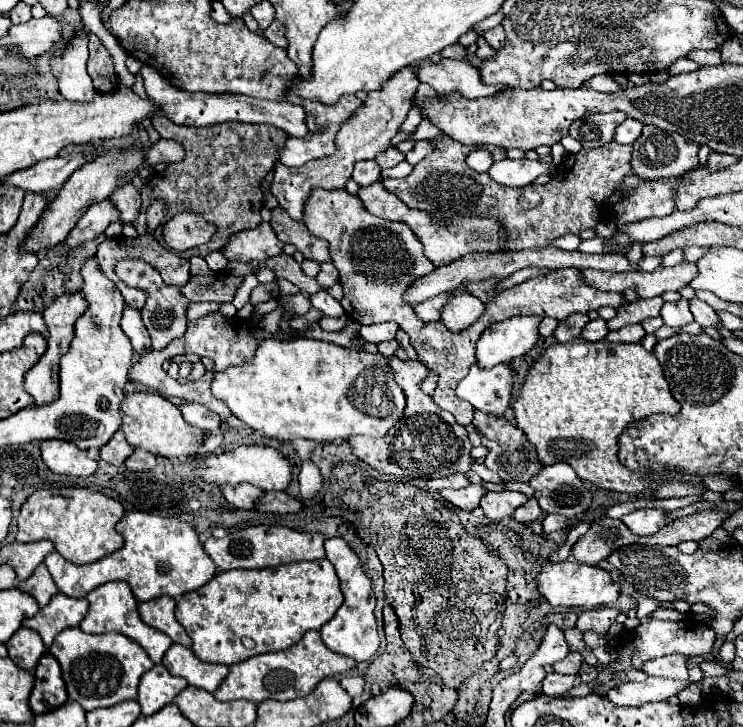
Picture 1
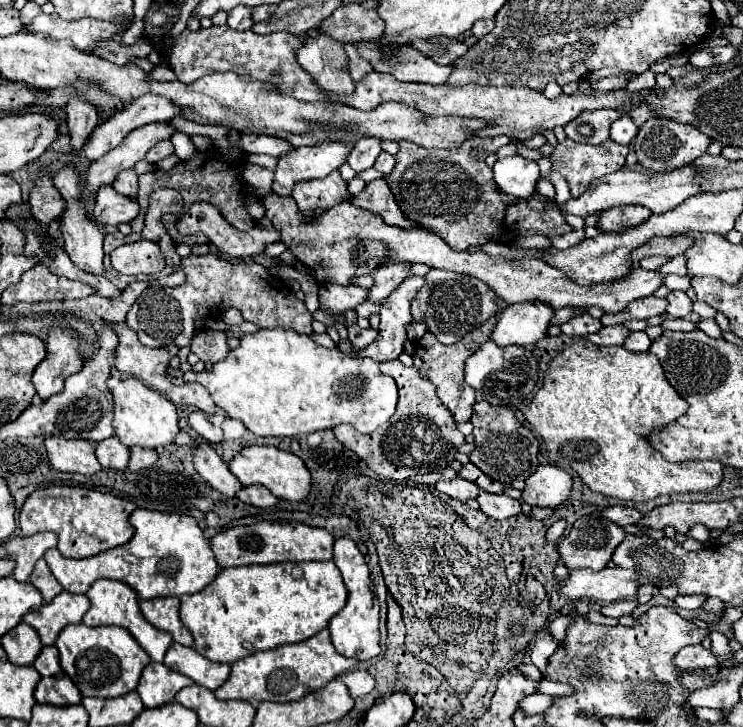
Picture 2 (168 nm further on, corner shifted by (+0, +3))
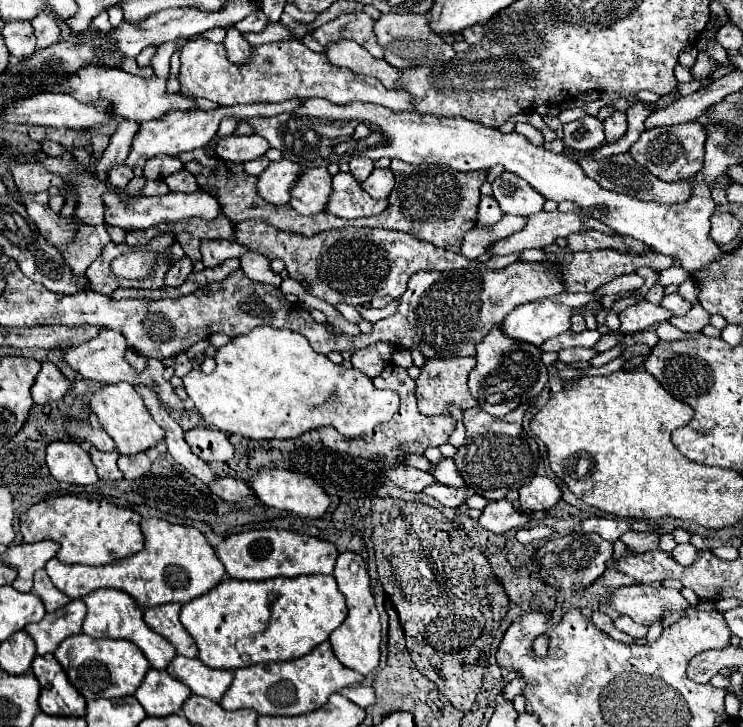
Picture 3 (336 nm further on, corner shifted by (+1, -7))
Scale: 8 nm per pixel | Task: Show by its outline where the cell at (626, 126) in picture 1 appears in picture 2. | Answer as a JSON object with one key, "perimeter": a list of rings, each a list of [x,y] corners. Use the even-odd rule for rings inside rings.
{"perimeter":[[[627,114],[619,116],[619,118],[611,124],[611,140],[619,142],[619,144],[629,144],[629,142],[635,138],[635,134],[637,134],[635,124],[633,124],[633,120],[631,120]]]}

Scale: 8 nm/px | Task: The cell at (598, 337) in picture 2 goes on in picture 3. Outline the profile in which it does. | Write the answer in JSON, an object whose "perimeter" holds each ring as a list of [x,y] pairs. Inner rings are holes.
{"perimeter":[[[566,348],[562,352],[558,352],[558,358],[566,364],[572,364],[572,362],[580,362],[580,360],[590,360],[598,354],[598,350],[594,348]]]}

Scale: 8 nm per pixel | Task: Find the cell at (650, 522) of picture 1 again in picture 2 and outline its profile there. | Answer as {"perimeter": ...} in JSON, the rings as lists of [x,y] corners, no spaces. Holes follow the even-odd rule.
{"perimeter":[[[611,506],[611,508],[603,508],[603,512],[601,512],[607,520],[611,520],[611,522],[615,522],[617,526],[627,526],[627,524],[637,524],[641,518],[643,518],[643,514],[639,512],[639,510],[635,510],[635,508],[627,508],[627,506]]]}

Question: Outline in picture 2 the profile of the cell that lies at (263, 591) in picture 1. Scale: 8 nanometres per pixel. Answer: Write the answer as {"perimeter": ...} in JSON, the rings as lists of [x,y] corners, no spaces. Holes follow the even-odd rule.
{"perimeter":[[[331,560],[329,562],[299,562],[299,564],[297,562],[287,562],[287,564],[251,564],[251,566],[241,566],[241,568],[219,570],[217,578],[209,586],[205,586],[201,592],[181,596],[181,622],[191,630],[193,638],[195,638],[195,650],[199,654],[203,654],[205,658],[209,658],[213,662],[231,664],[231,662],[235,662],[235,660],[245,656],[245,649],[247,649],[247,654],[252,654],[256,651],[271,650],[271,648],[277,648],[277,646],[283,646],[283,644],[295,644],[295,642],[301,642],[301,640],[307,640],[307,638],[315,636],[317,632],[327,628],[329,618],[333,618],[345,606],[345,600],[347,600],[347,590],[345,590],[345,584],[341,580],[341,572],[339,572],[339,568]]]}

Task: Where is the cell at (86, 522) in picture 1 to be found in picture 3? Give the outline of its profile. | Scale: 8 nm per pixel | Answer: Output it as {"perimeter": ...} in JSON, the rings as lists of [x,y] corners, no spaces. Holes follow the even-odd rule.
{"perimeter":[[[56,496],[42,500],[28,508],[20,516],[20,532],[24,542],[54,540],[60,544],[56,558],[64,564],[88,564],[100,566],[116,558],[126,558],[144,548],[144,536],[140,532],[140,514],[128,508],[120,508],[108,502],[86,500],[78,496]]]}

